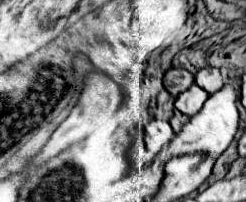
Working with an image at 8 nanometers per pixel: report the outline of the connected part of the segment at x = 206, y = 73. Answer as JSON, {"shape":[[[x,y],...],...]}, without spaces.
{"shape":[[[203,67],[195,75],[195,83],[199,87],[203,87],[207,93],[215,93],[215,91],[219,91],[223,87],[225,81],[223,81],[219,69],[215,69],[215,67]]]}

